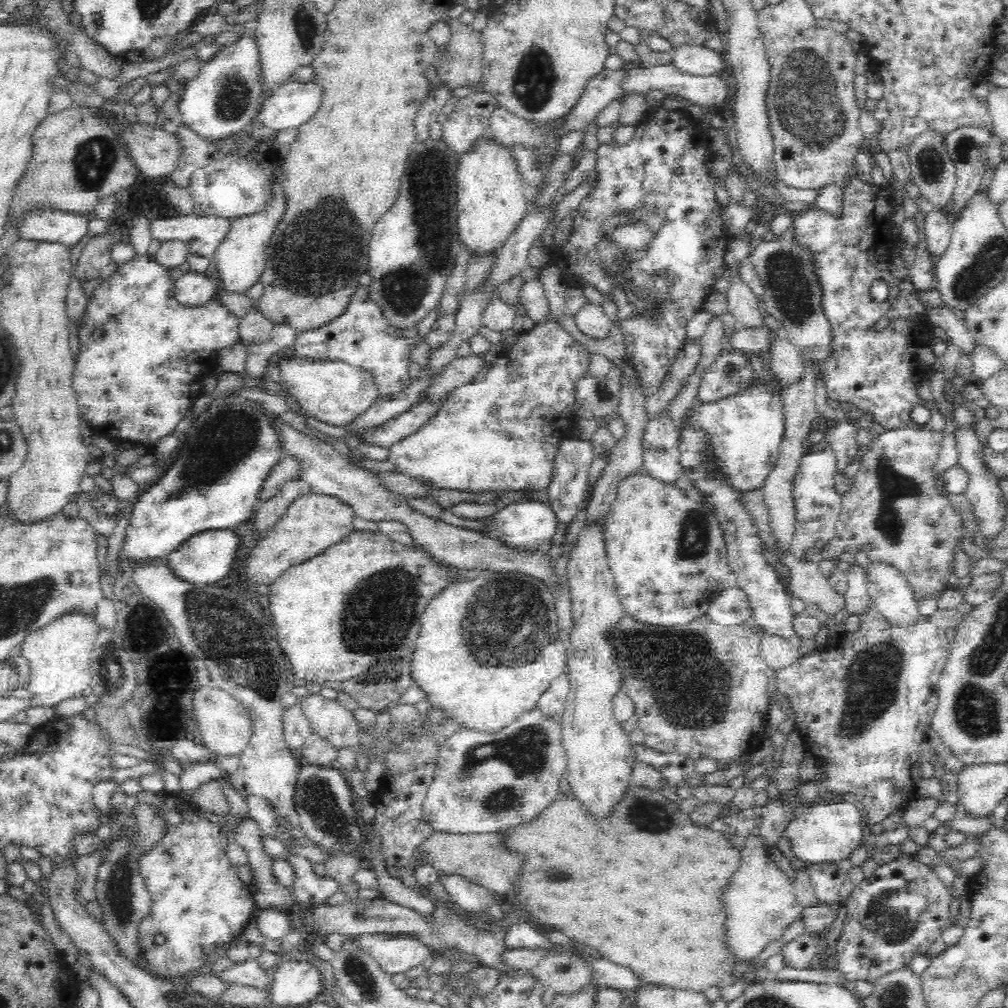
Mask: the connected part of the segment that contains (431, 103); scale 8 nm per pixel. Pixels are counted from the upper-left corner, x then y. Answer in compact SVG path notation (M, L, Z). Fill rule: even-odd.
M436 85L433 86L434 90L430 97L422 103L420 110L418 110L414 123L415 130L415 144L424 144L430 132L430 126L437 121L438 113L442 105L451 97L451 90L438 89Z

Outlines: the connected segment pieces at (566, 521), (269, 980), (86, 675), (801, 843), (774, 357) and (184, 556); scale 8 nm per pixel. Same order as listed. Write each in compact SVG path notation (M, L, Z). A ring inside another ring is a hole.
M565 438L558 442L558 446L554 447L554 468L552 468L552 476L546 486L546 494L548 494L548 505L552 511L556 513L558 532L556 532L556 540L550 540L551 546L562 545L562 536L566 532L566 528L570 526L572 518L576 515L579 506L581 506L584 490L592 460L595 456L595 451L588 441L576 441L570 438Z
M248 958L245 962L233 965L222 972L220 978L231 983L238 983L264 991L273 984L272 971L264 970L256 959Z
M78 615L60 616L45 626L27 636L18 646L15 653L22 655L28 662L28 682L26 682L26 692L30 694L25 699L26 710L29 708L55 708L59 702L64 702L68 698L81 696L91 684L90 660L92 658L93 645L97 639L98 626L90 622L87 618Z
M854 798L830 802L830 804L814 802L803 808L800 814L787 824L784 834L790 840L793 854L807 864L813 862L839 863L842 859L848 858L853 849L860 844L864 820L863 811Z
M778 338L774 348L770 350L771 373L777 378L780 386L789 386L796 382L803 371L797 348L785 338Z
M206 531L185 540L176 550L165 556L163 563L177 580L184 583L214 584L216 580L222 580L230 570L237 549L236 536L232 532Z

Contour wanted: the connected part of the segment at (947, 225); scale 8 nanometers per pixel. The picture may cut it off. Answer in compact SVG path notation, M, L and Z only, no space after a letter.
M933 208L921 217L921 230L925 234L928 250L939 257L949 245L951 240L951 221L945 210Z

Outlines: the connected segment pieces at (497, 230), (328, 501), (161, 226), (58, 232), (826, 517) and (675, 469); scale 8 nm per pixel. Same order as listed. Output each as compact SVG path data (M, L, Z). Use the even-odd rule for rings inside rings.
M490 132L480 135L468 150L458 155L455 179L460 241L472 251L484 252L492 247L500 248L500 242L512 234L527 208L524 185L509 147L500 143Z
M308 493L296 498L272 526L264 529L254 539L254 548L246 555L248 558L244 565L246 580L260 586L274 584L274 580L290 566L311 559L352 532L354 516L350 506L333 497Z
M180 214L176 218L157 219L151 225L151 234L154 244L178 239L188 245L190 252L212 258L231 224L229 218Z
M44 210L28 215L20 228L21 239L59 244L70 250L89 232L88 221L83 215Z
M830 445L824 450L803 455L794 482L795 521L789 551L798 560L822 551L834 538L836 523L842 513L842 499L834 491L837 455Z
M676 448L671 451L644 453L642 468L647 475L669 486L675 486L674 484L683 477Z

